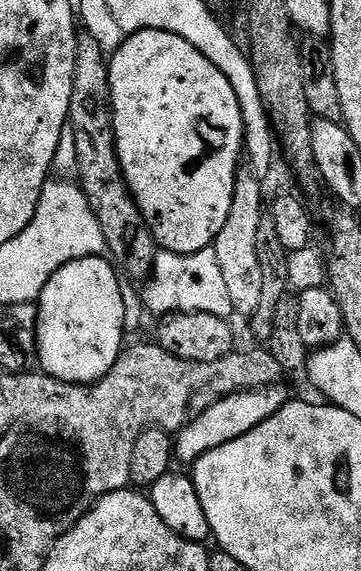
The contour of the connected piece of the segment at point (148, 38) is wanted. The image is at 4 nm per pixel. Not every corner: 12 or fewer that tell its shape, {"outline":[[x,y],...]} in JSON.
{"outline":[[129,34],[116,152],[157,244],[213,246],[245,150],[189,41]]}

